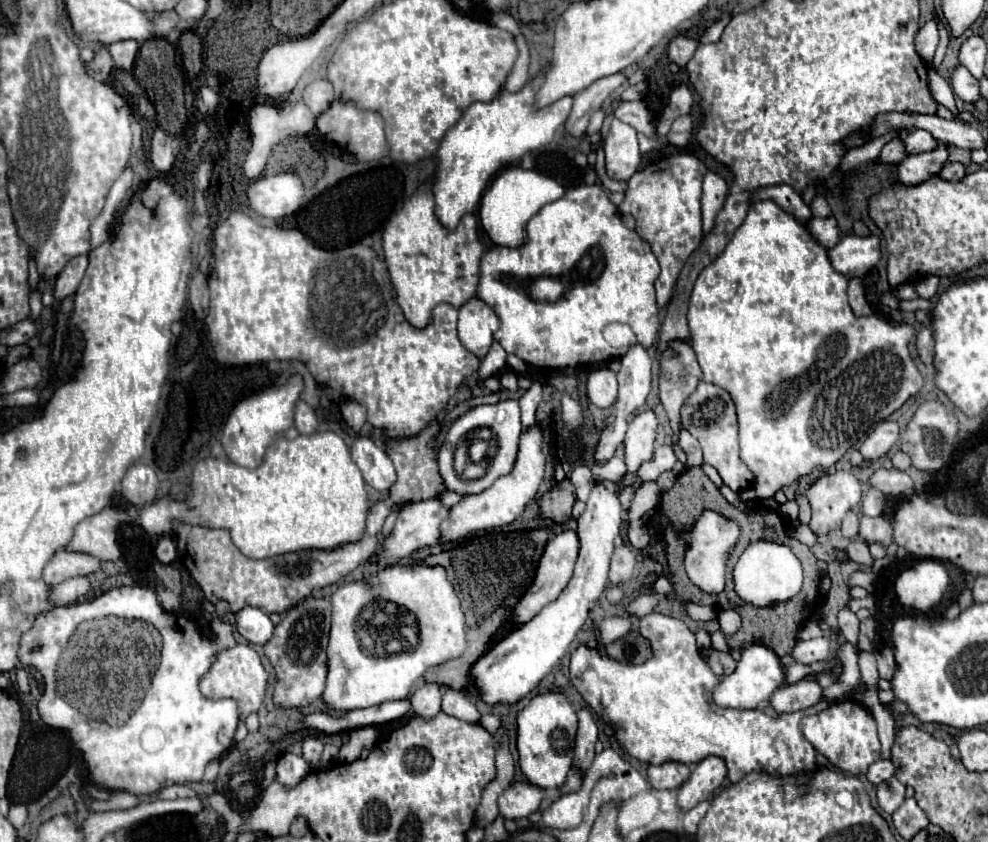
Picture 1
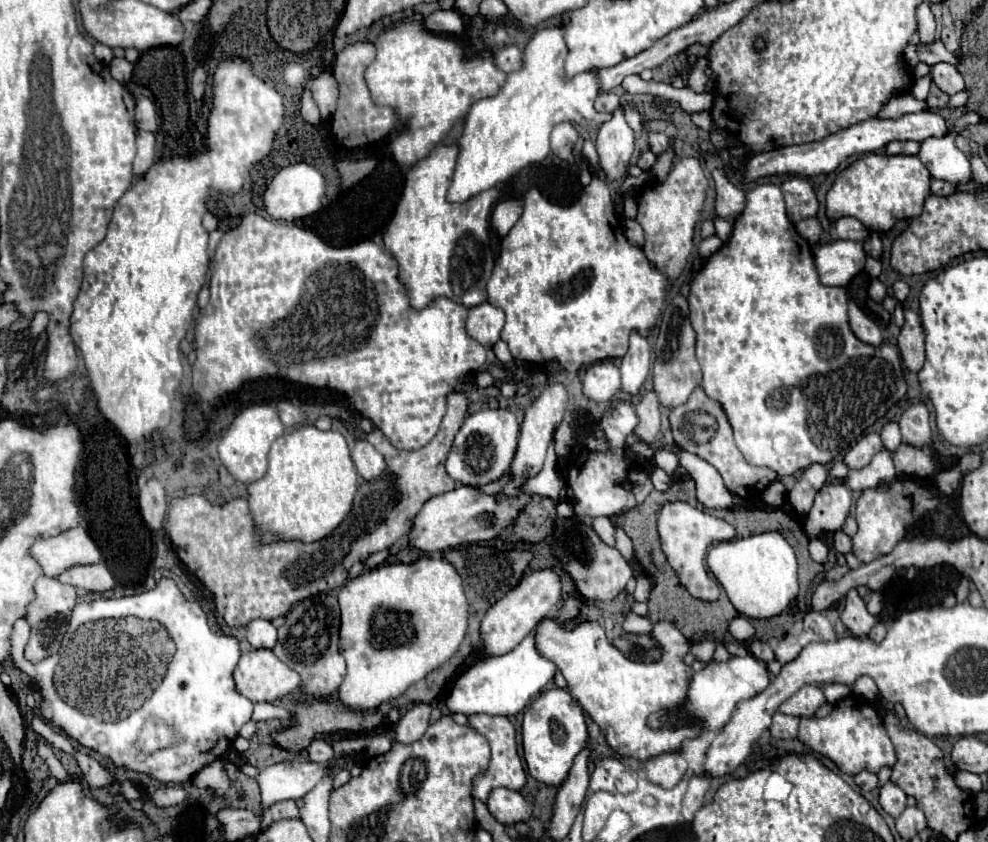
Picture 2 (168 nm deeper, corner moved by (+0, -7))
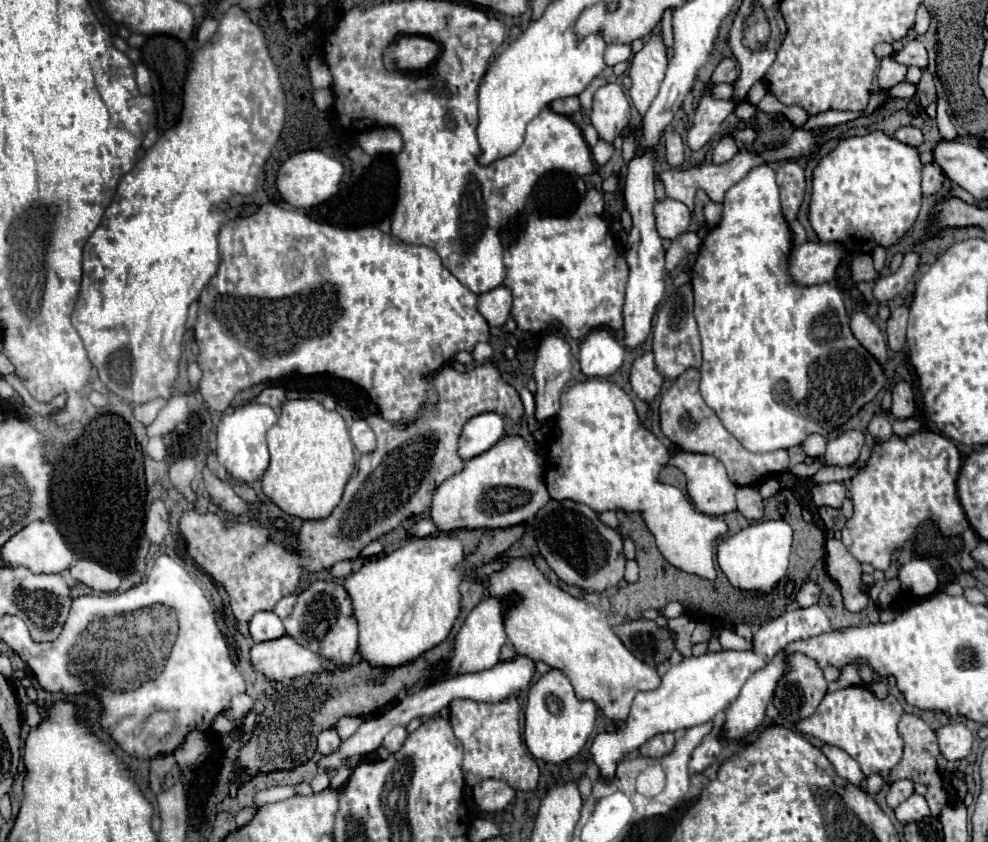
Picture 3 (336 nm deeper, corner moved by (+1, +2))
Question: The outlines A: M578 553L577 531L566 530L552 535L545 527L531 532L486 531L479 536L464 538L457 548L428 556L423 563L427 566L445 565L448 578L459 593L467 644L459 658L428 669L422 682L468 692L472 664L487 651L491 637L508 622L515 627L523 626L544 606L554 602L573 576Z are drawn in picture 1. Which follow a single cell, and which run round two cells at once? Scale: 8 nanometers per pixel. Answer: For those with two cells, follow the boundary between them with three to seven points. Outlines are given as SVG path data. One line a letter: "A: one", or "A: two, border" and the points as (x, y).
A: two, border (552, 535), (543, 547), (538, 564), (534, 568), (534, 577), (510, 612), (510, 621)

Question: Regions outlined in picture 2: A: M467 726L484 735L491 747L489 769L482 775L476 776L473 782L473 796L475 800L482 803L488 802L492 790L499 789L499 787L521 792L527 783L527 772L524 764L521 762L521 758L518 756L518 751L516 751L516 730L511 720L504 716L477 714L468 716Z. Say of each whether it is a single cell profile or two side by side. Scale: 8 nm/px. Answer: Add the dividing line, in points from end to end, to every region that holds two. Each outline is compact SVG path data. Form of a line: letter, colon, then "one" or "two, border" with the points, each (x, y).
A: one

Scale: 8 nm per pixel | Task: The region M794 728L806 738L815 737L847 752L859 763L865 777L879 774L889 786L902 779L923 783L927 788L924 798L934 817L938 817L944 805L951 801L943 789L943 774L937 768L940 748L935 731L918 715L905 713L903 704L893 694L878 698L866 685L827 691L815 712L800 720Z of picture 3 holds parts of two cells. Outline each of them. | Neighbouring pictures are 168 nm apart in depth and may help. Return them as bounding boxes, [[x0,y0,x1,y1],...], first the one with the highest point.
[[794,685,904,782],[888,713,951,817]]

